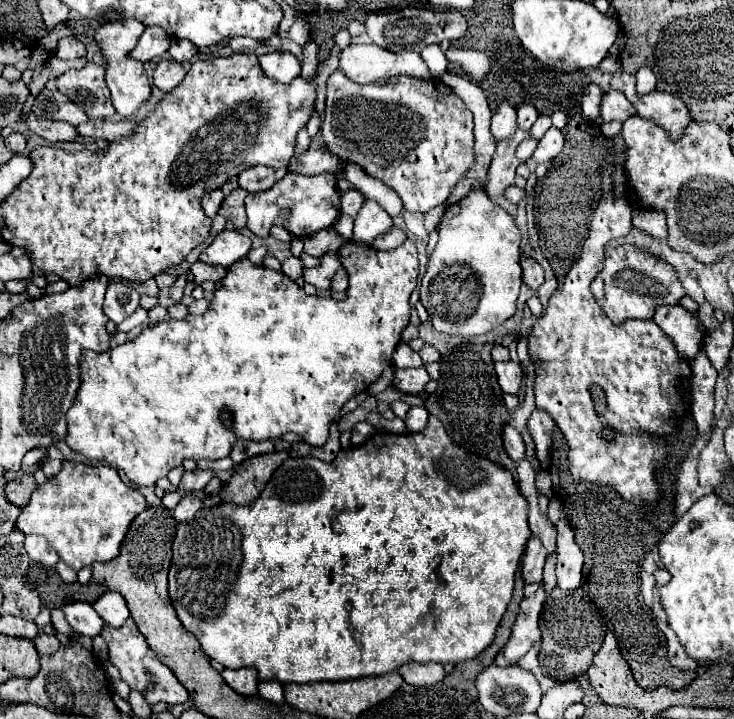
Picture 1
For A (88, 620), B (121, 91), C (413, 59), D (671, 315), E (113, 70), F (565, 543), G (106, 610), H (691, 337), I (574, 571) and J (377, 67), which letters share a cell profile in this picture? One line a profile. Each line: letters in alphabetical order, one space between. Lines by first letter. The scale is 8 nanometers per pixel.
A
B E
C J
D H
F I
G

